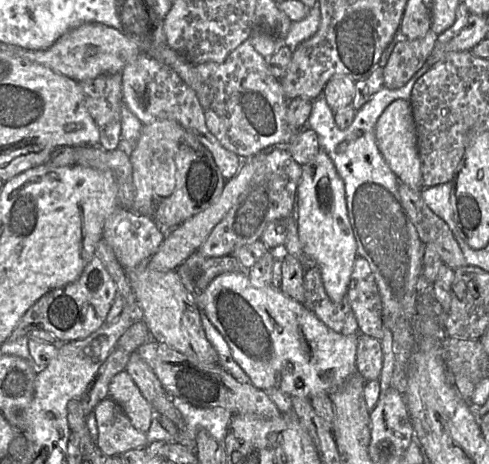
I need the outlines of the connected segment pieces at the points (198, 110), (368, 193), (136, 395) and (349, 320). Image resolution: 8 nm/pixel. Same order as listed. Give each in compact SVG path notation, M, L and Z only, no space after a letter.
M139 55L122 70L122 96L128 109L142 122L151 124L158 120L173 120L194 135L212 154L223 178L227 181L239 171L243 160L224 148L207 127L202 106L191 89L171 68L149 57Z
M425 62L412 78L399 89L382 87L368 102L356 111L354 120L347 129L342 130L338 128L335 122L335 112L328 105L324 95L320 95L313 101L311 115L307 123L307 127L316 132L321 150L324 150L333 161L338 175L344 182L347 213L357 244L357 255L366 259L371 268L382 299L383 325L392 333L395 364L391 387L402 395L405 393L406 372L409 360L415 348L413 319L418 300L417 285L423 274L425 244L421 242L415 226L402 206L398 191L399 180L391 171L378 149L375 126L384 110L393 101L398 99L410 100L413 86L429 68L430 65Z
M125 370L112 378L109 397L123 409L136 430L145 434L148 432L154 410Z
M307 266L304 274L304 291L303 305L328 328L342 335L358 334L359 327L349 304L348 293L341 302L332 302L324 289L318 266Z

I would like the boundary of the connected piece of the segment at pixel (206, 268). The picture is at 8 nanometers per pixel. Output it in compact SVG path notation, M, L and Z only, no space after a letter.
M197 251L176 269L183 286L201 312L205 289L215 277L227 272L246 272L246 270L232 255L204 257Z

